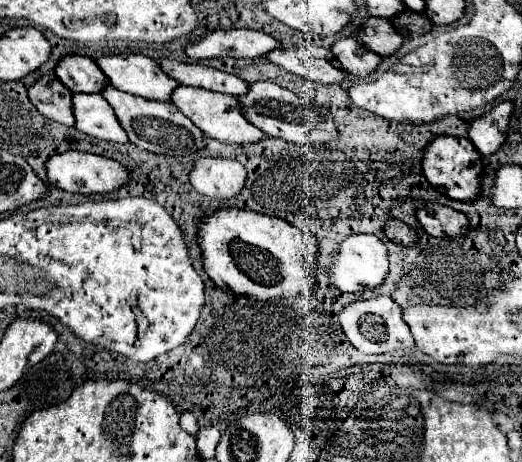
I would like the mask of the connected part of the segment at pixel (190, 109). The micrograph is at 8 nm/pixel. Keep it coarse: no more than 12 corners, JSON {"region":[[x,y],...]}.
{"region":[[179,86],[173,104],[207,138],[251,144],[269,136],[237,98]]}

